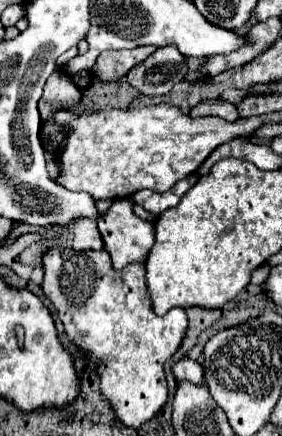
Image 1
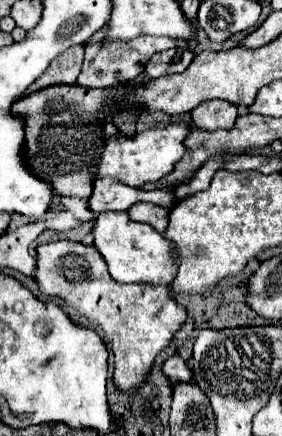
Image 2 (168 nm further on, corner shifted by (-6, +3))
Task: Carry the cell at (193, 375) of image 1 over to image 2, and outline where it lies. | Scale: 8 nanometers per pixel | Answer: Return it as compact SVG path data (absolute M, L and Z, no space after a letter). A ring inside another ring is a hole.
M178 354L170 356L170 358L162 364L162 372L164 372L164 376L166 376L172 384L176 384L176 382L190 382L190 378L192 378L192 372L188 370L184 358L178 356Z

